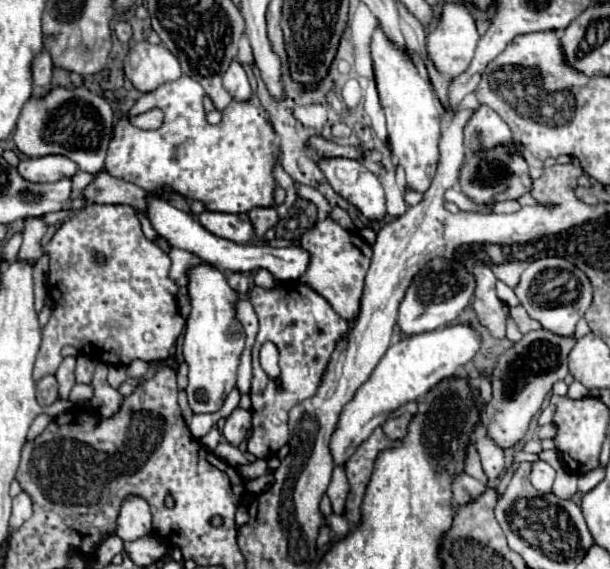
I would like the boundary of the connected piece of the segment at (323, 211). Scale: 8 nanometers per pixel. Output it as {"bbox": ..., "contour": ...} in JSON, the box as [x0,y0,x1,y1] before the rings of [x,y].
{"bbox":[296,183,372,321],"contour":[[[296,183],[296,193],[298,197],[312,201],[318,207],[316,225],[308,229],[308,233],[304,233],[300,239],[302,249],[310,253],[310,265],[306,267],[306,273],[302,273],[300,281],[304,285],[310,285],[310,289],[314,289],[316,293],[320,293],[342,319],[354,321],[360,311],[360,297],[364,289],[364,277],[372,259],[372,247],[364,241],[364,237],[358,231],[348,231],[330,219],[332,207],[322,197],[322,193],[300,183]]]}

